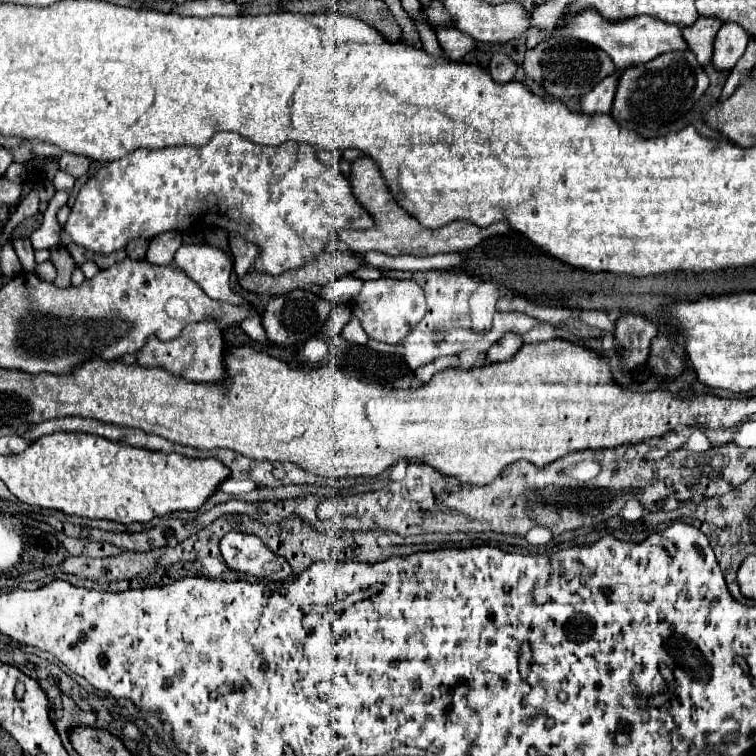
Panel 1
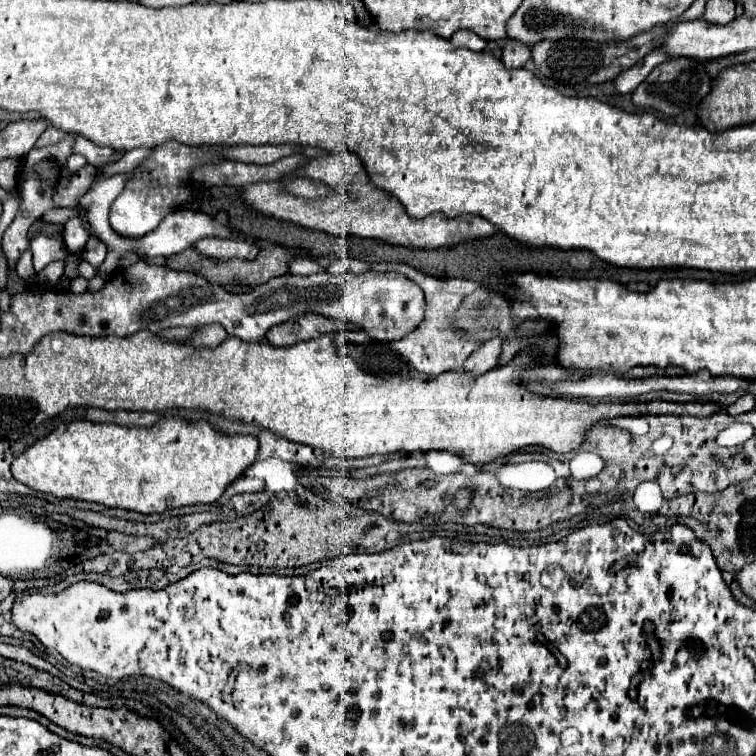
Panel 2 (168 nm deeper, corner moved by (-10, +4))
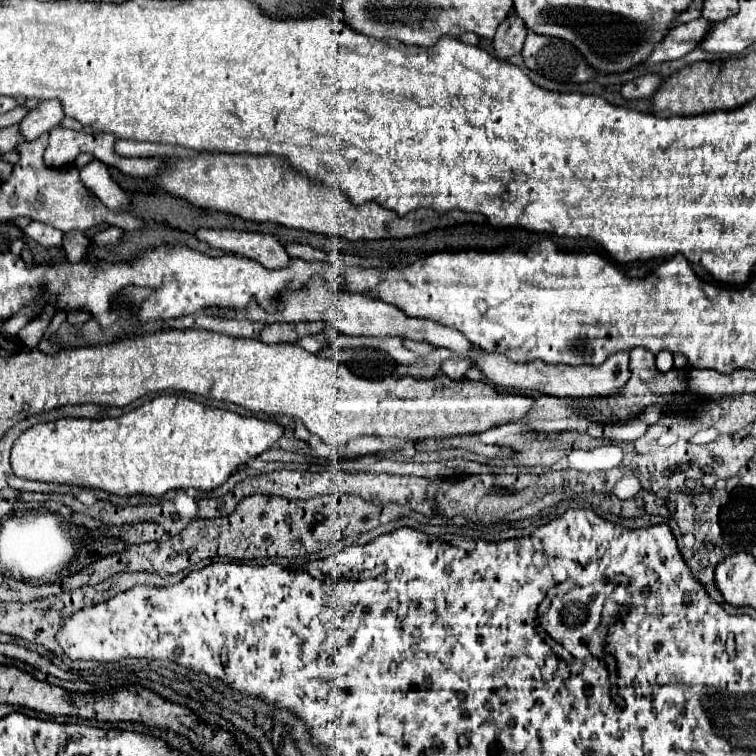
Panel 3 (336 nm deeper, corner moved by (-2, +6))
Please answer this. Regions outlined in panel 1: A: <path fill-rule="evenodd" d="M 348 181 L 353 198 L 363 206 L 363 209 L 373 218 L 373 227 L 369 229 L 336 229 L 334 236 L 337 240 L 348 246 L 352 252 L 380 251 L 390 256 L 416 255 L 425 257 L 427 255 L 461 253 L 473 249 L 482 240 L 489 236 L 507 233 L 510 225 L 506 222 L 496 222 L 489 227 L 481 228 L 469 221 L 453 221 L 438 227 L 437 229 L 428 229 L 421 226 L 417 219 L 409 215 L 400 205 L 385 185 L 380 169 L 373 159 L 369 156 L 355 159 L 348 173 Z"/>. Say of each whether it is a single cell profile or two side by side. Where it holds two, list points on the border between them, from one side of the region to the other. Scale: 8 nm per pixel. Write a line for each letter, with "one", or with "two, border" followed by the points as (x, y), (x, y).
A: one

